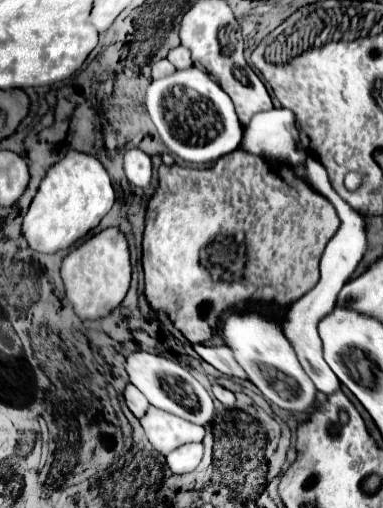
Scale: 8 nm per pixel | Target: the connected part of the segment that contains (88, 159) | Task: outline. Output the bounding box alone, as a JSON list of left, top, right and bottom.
[23,151,113,253]

